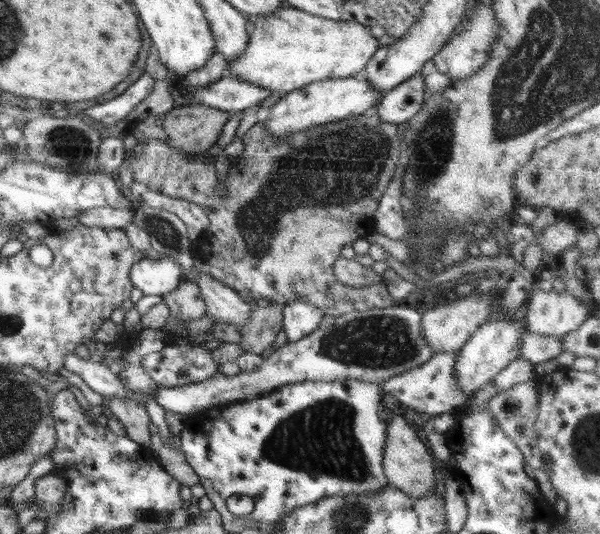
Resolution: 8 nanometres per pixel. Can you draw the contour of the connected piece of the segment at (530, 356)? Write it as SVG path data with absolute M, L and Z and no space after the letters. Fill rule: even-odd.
M524 331L520 337L519 358L536 365L550 361L563 353L562 339L559 336L546 336Z

